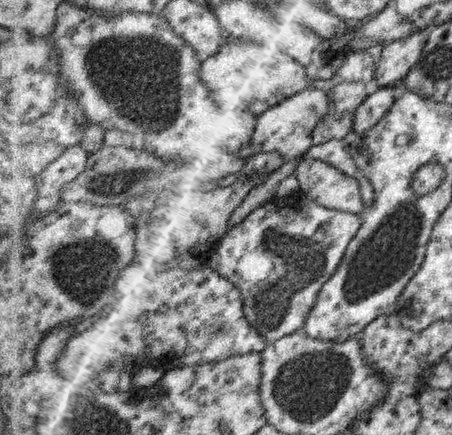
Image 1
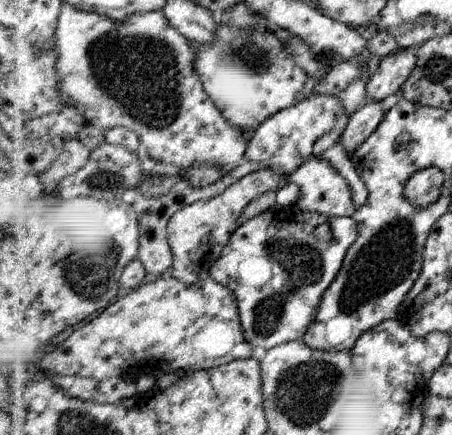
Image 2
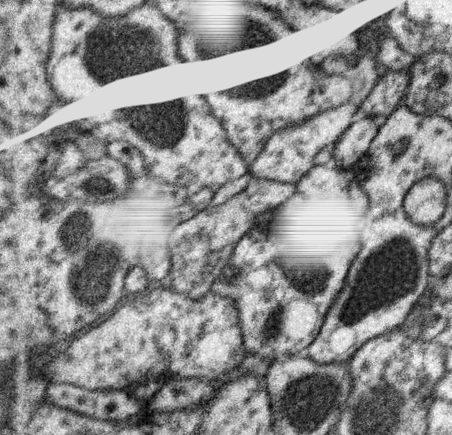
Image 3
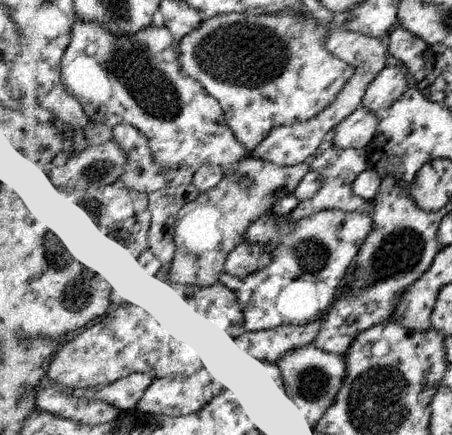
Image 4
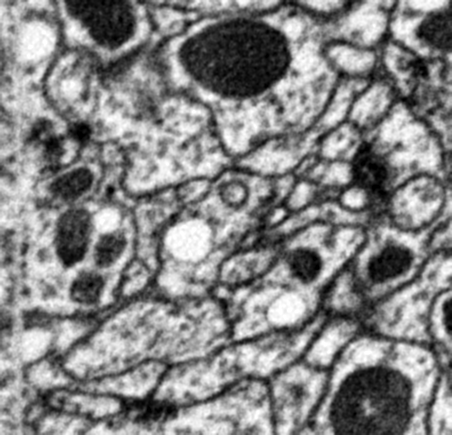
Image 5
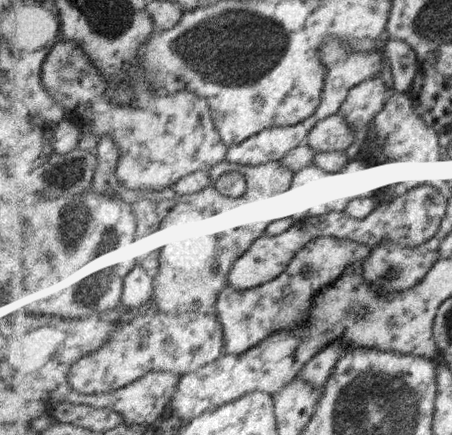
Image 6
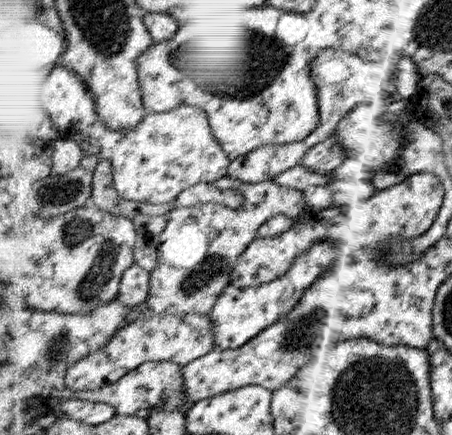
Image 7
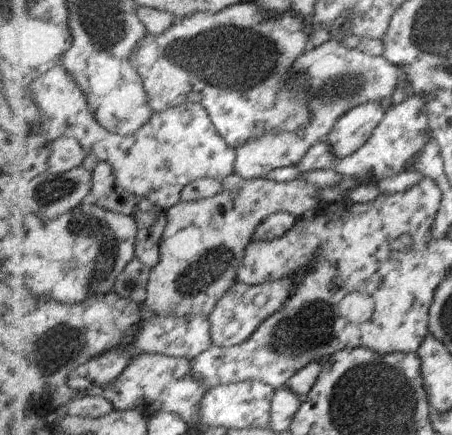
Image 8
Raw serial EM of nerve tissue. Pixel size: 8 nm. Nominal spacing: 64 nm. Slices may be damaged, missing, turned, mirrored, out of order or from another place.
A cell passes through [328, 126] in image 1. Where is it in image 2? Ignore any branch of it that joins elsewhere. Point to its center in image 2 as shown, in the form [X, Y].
[351, 96]

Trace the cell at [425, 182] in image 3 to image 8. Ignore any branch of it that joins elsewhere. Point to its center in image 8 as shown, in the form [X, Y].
[368, 272]

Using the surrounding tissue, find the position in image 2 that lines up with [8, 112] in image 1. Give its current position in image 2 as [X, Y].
[11, 107]

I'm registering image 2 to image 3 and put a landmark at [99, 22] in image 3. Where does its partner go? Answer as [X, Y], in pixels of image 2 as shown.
[105, 34]

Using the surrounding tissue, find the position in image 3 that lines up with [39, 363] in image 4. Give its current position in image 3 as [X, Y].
[51, 361]

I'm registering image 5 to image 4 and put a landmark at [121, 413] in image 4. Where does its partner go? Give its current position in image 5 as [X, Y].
[131, 403]

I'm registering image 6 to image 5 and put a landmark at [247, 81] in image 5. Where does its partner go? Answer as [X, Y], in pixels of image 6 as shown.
[245, 71]

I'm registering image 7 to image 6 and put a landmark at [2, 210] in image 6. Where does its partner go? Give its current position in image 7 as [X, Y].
[3, 223]

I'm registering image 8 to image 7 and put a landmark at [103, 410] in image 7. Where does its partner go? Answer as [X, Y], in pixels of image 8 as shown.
[104, 405]

